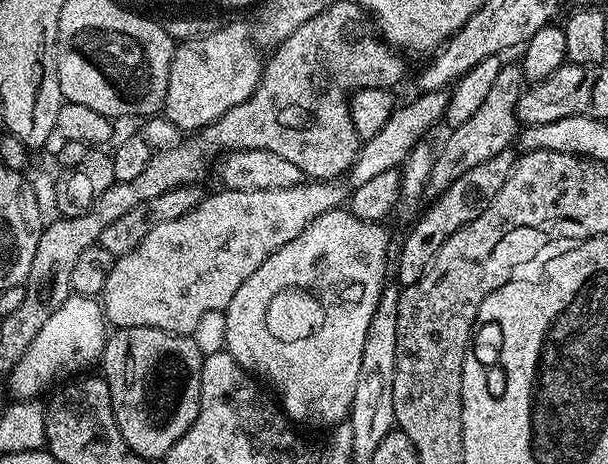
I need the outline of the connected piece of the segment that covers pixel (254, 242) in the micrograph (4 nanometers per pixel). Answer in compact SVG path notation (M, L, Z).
M424 91L414 96L410 103L402 107L400 104L394 110L387 125L383 125L375 137L364 140L358 146L357 156L347 176L348 185L345 181L303 181L291 189L217 189L214 195L206 194L201 203L195 205L195 209L183 213L183 217L155 225L147 237L139 241L134 251L114 258L113 268L99 296L106 320L114 328L154 327L160 331L169 331L172 335L192 336L193 330L212 311L224 312L231 297L239 293L239 285L243 285L243 281L247 281L247 277L251 277L251 273L255 273L255 269L259 269L259 265L263 265L263 261L267 261L275 249L283 249L287 241L295 241L295 237L299 237L299 233L303 233L303 229L307 229L323 213L338 210L348 200L351 188L364 185L379 173L396 171L402 166L402 160L426 138L424 135L436 123L440 124L444 120L449 91Z

